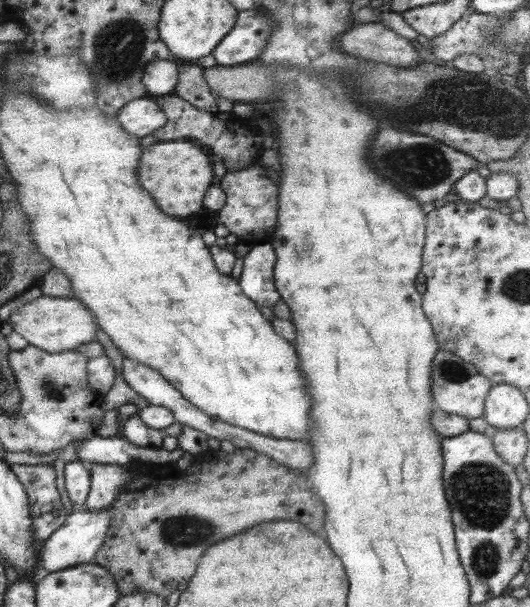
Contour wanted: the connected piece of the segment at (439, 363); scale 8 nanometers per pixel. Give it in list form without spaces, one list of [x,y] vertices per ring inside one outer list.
[[[437,350],[432,364],[432,386],[433,404],[435,408],[447,414],[456,414],[465,419],[480,418],[484,414],[484,402],[492,383],[477,372],[477,369],[469,362],[461,360],[447,351]]]

